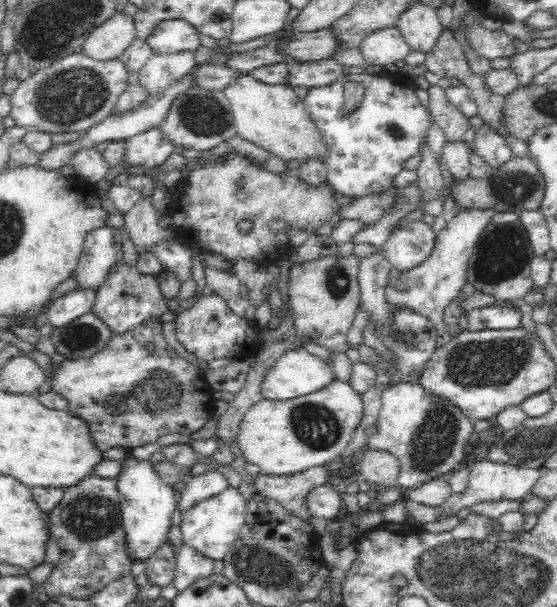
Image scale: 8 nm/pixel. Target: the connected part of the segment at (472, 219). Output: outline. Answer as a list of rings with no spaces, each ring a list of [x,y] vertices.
[[[469,208],[463,209],[458,215],[447,217],[447,225],[436,236],[431,255],[425,262],[421,262],[417,268],[411,268],[407,272],[391,268],[385,286],[389,306],[393,310],[409,309],[426,316],[435,325],[438,335],[447,339],[443,311],[452,300],[457,299],[459,291],[467,283],[467,266],[471,252],[495,213],[495,210]]]

